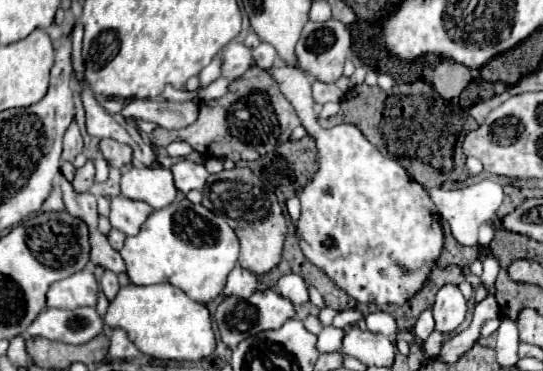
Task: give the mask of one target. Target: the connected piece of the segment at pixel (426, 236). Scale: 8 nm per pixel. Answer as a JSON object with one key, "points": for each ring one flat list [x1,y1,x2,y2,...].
{"points":[[281,66,273,68,271,76,279,82,285,98,297,110,307,132,317,142,319,170,313,180,297,194,301,200,301,216,297,220,297,238,303,242,303,252,309,262,323,270,341,290,345,290,357,302,373,304,403,304,417,294,435,266,443,248,443,230,439,214,427,190,409,178,409,174,395,160,385,158,353,124,339,124,333,128,321,128,317,114,313,112,311,78,295,68]]}

